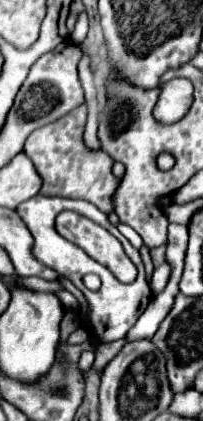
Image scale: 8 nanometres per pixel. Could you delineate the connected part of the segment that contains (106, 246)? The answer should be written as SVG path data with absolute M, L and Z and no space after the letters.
M61 212L55 228L63 238L77 244L93 260L109 268L117 280L133 282L137 278L137 268L131 264L121 242L93 220L77 212Z

